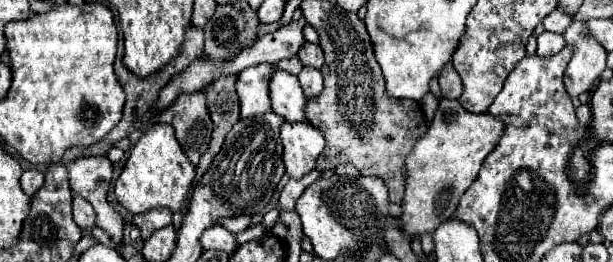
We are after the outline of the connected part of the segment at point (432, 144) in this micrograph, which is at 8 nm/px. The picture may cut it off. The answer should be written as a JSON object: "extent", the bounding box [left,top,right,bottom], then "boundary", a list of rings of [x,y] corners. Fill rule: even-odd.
{"extent":[404,98,504,236],"boundary":[[[442,98],[434,114],[432,126],[416,142],[412,156],[406,160],[406,194],[404,194],[404,234],[420,236],[436,230],[444,220],[452,218],[460,196],[476,180],[478,170],[492,148],[498,146],[504,134],[504,122],[492,114],[466,112],[458,100]]]}

